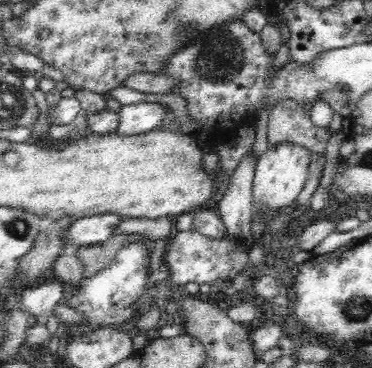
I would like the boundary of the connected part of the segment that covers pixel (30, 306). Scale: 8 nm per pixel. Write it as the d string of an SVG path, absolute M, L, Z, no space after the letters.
M50 278L38 286L24 289L21 293L24 310L34 317L48 316L55 305L64 299L66 291L62 285L59 280Z

